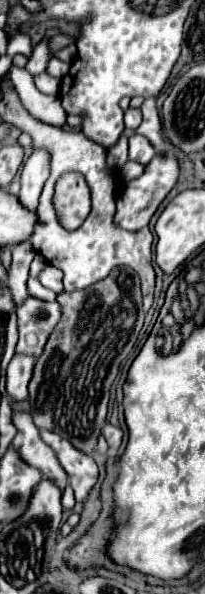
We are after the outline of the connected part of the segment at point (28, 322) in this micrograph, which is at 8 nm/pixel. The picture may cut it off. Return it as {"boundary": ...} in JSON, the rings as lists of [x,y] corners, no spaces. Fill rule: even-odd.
{"boundary":[[[28,296],[18,308],[16,354],[28,354],[38,358],[60,318],[62,310],[58,302],[44,302],[40,298]]]}

